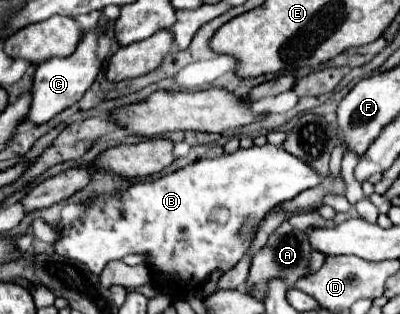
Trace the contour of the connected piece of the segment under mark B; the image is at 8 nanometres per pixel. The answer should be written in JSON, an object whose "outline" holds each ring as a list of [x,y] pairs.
{"outline":[[[270,143],[250,149],[238,149],[232,155],[220,155],[212,159],[198,159],[192,165],[178,169],[166,177],[146,183],[134,183],[130,189],[98,197],[88,205],[88,213],[82,221],[72,223],[70,231],[60,235],[54,243],[58,255],[84,263],[92,273],[100,275],[110,259],[122,259],[130,253],[150,253],[150,267],[156,273],[156,281],[168,283],[172,287],[194,287],[204,281],[214,269],[226,271],[234,267],[242,255],[248,251],[252,239],[238,235],[246,217],[262,219],[274,205],[294,199],[304,189],[320,183],[320,175],[306,161],[290,155],[282,147]]]}

